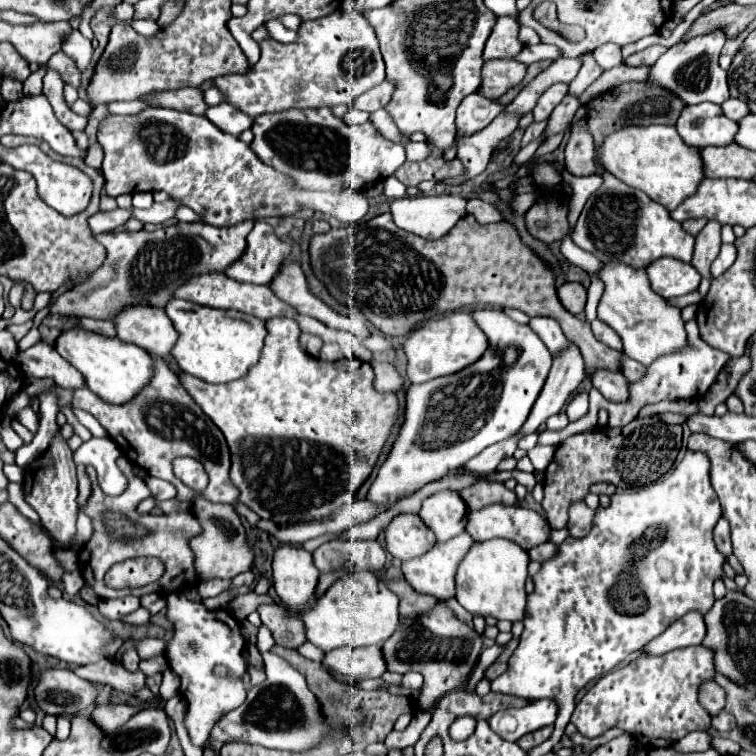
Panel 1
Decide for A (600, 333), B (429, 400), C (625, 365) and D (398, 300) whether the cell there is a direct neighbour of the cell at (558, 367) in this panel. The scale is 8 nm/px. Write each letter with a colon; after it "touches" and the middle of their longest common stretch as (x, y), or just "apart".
A: apart
B: touches (537, 397)
C: apart
D: touches (580, 353)

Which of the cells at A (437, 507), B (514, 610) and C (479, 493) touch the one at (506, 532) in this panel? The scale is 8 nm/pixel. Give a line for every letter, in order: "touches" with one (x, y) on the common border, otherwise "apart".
A: touches (466, 520)
B: touches (504, 539)
C: touches (493, 503)

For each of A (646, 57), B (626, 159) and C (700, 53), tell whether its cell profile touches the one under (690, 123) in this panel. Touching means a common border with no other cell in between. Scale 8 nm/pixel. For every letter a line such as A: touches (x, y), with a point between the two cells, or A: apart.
A: apart
B: touches (682, 139)
C: touches (704, 101)

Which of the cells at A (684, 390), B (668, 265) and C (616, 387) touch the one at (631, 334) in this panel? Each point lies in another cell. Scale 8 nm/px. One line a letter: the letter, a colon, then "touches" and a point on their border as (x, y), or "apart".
A: touches (674, 351)
B: touches (652, 288)
C: apart

